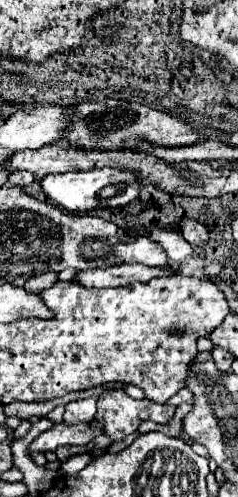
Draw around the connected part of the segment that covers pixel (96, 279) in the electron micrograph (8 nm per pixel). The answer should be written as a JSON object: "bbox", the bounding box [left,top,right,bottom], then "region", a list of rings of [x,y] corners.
{"bbox":[76,263,174,287],"region":[[[122,263],[122,265],[110,265],[110,267],[98,267],[88,269],[76,275],[76,281],[84,287],[118,287],[134,281],[150,281],[154,277],[172,275],[174,271],[166,271],[164,267],[148,267],[140,263]]]}

